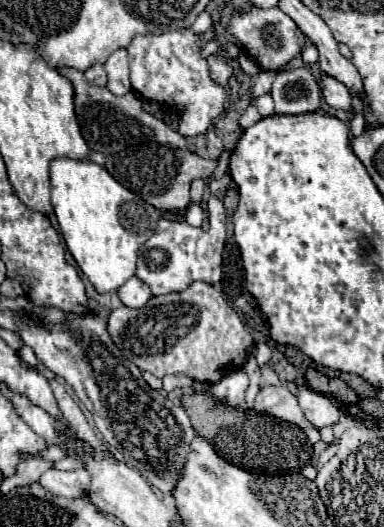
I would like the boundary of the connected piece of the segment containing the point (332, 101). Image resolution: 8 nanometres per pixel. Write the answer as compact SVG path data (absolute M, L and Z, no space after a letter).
M323 75L321 85L323 85L323 99L329 107L339 109L339 111L351 111L351 99L353 97L343 83L339 83L337 79L333 79L329 75Z

